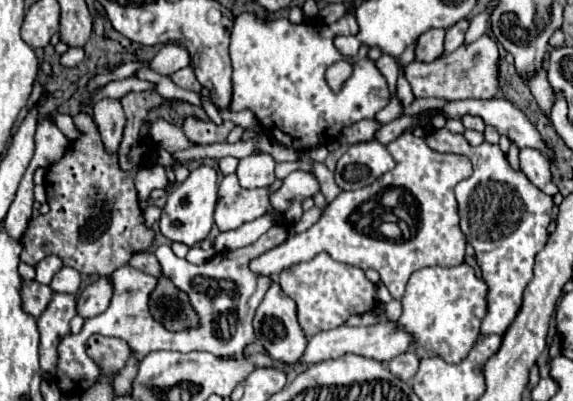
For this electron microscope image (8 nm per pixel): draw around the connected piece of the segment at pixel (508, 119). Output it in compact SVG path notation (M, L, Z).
M490 98L490 100L454 100L454 102L446 102L442 108L434 108L434 110L430 110L430 112L426 112L426 114L416 116L414 126L410 126L406 132L414 132L416 128L426 126L434 116L444 116L446 120L462 120L466 114L482 118L484 124L496 128L500 136L508 136L508 140L514 142L518 148L536 148L536 150L540 150L542 154L552 156L550 150L546 148L546 144L542 142L538 130L530 124L530 120L528 120L512 102L508 102L508 100L504 100L504 98Z

